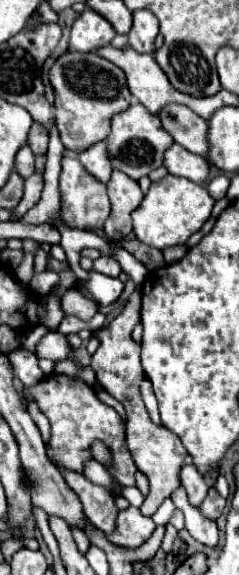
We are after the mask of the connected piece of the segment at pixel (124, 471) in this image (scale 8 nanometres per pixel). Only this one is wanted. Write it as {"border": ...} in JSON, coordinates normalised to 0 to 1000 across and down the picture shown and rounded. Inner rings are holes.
{"border":[[[209,649],[176,663],[159,663],[151,670],[109,673],[92,680],[92,697],[100,697],[100,708],[117,708],[126,697],[151,697],[159,711],[201,725],[209,743],[218,743],[218,757],[209,757],[209,767],[192,774],[192,791],[234,812],[351,823],[360,805],[377,798],[393,798],[385,795],[385,770],[393,770],[393,763],[418,763],[460,781],[460,802],[435,809],[444,819],[460,823],[460,830],[477,833],[477,843],[452,847],[460,861],[494,864],[510,847],[569,843],[561,823],[577,816],[569,816],[552,791],[527,777],[527,743],[519,743],[502,722],[469,708],[435,704],[402,690],[402,680],[377,670],[360,670],[335,659],[301,659],[285,652]]]}

